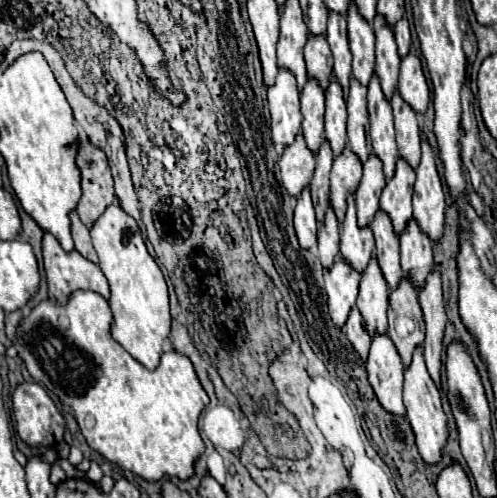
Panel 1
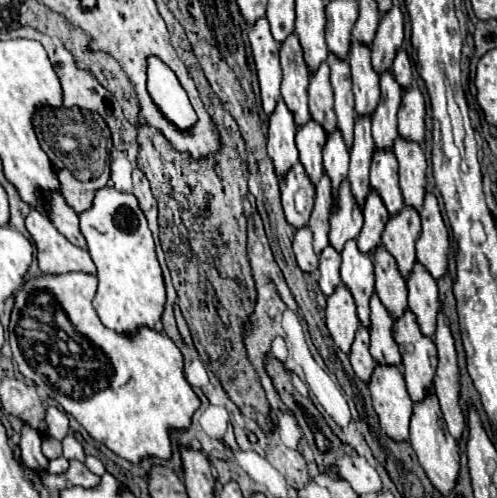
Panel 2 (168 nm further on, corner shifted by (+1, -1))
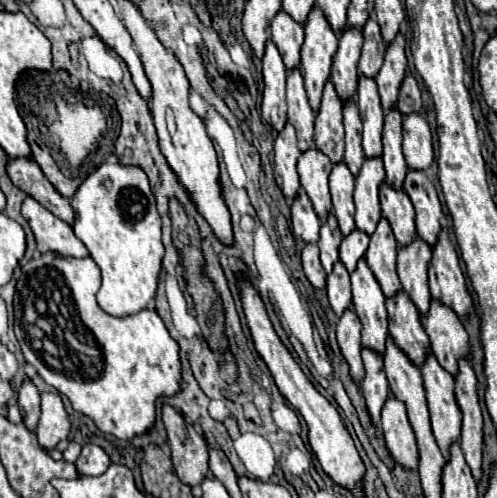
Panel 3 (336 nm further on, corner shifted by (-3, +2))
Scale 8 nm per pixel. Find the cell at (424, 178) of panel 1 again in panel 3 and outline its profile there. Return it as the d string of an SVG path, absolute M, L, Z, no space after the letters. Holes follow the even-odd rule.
M447 229L439 233L439 241L433 247L433 259L429 265L429 285L431 297L451 307L459 319L467 319L475 313L473 299L467 291L467 283L459 267L455 247L447 239Z

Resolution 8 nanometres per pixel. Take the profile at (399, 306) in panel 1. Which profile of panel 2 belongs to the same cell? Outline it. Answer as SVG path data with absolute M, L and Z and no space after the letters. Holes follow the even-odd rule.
M405 310L405 314L395 320L393 338L403 358L407 392L413 402L423 400L427 388L431 388L433 372L437 368L437 350L433 348L433 340L421 334L417 318L411 310Z

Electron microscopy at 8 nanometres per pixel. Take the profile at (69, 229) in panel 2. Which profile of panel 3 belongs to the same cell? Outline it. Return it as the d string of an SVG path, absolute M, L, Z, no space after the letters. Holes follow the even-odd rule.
M17 157L7 159L7 175L15 187L25 191L29 197L37 199L41 205L45 205L49 211L53 211L57 217L61 217L65 223L73 225L73 209L65 197L61 197L53 185L49 185L47 177L41 173L39 165L31 159Z

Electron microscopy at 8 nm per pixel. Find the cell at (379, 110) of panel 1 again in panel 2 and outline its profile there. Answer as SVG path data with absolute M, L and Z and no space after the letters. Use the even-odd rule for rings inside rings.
M375 148L371 164L371 186L385 202L389 214L399 212L403 206L403 194L397 178L397 158L391 148Z

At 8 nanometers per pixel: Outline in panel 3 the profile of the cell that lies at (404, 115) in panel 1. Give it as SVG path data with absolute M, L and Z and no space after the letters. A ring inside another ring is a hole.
M407 173L405 177L405 193L409 195L415 213L417 213L417 233L419 237L433 247L437 243L437 235L441 231L441 203L437 191L425 173Z

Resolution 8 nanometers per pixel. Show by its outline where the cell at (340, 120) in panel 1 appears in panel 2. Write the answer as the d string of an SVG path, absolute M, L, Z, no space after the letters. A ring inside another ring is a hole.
M339 128L327 136L327 142L323 146L323 168L333 182L333 188L337 188L337 184L347 176L349 150Z

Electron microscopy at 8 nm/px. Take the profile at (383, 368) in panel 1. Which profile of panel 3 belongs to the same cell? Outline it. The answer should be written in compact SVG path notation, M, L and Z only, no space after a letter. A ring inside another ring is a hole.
M393 395L387 399L383 407L381 429L383 429L387 451L393 457L393 461L407 471L417 469L419 451L417 451L415 435L407 419L405 405L401 405L401 401L397 401Z

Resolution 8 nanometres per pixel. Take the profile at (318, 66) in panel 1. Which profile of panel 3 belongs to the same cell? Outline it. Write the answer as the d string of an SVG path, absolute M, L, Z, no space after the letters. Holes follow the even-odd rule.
M333 83L325 87L321 109L315 119L315 147L325 153L333 163L343 161L343 121L341 101Z

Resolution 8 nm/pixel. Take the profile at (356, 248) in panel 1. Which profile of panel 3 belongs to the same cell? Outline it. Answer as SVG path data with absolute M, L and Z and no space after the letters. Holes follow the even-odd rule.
M361 261L355 273L351 275L353 285L353 307L363 323L363 347L375 351L377 355L385 353L385 341L389 337L387 331L387 309L385 297L373 273L369 273L369 265Z

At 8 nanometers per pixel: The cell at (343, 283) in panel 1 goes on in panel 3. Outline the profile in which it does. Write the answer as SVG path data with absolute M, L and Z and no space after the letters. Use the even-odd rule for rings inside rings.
M347 309L337 323L337 341L345 361L349 363L351 379L361 385L365 377L363 361L361 361L361 321L353 309Z

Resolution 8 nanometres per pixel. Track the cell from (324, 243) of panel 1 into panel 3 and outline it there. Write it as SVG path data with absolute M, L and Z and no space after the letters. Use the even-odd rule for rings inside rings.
M337 263L333 267L333 273L327 277L327 287L325 289L327 289L327 295L329 295L329 303L331 303L337 317L341 317L347 309L353 307L349 271L341 263Z

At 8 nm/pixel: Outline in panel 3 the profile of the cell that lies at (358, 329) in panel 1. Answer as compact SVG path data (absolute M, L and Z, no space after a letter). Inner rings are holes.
M363 349L363 363L365 363L365 379L361 383L361 393L367 403L367 411L371 415L373 425L381 421L381 409L389 399L389 385L383 369L383 359L377 353L369 353Z

